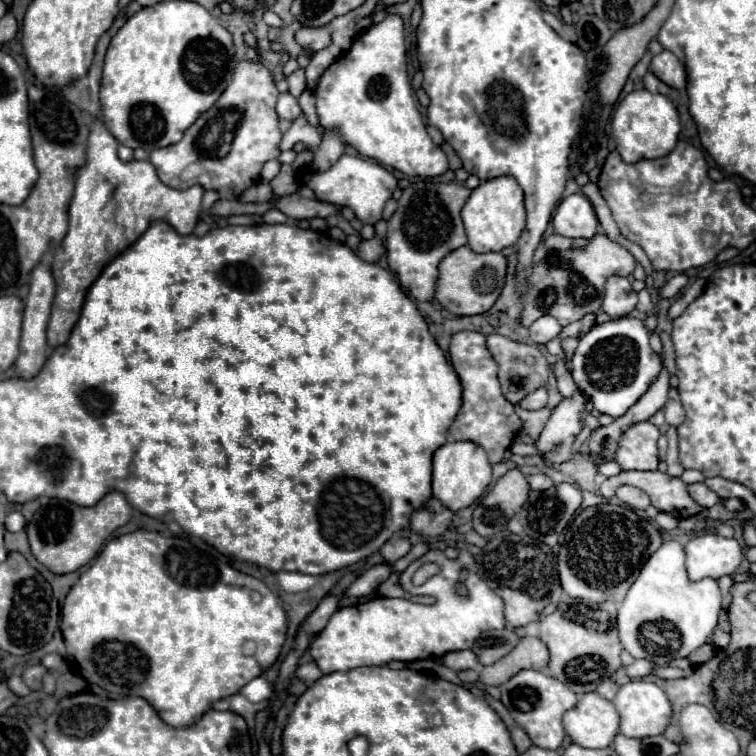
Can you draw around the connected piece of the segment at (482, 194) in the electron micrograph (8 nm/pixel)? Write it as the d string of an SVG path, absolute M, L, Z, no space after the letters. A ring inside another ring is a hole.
M499 176L493 180L485 180L471 192L467 204L461 210L461 218L467 230L471 250L501 252L503 248L513 246L525 228L523 190L513 176Z

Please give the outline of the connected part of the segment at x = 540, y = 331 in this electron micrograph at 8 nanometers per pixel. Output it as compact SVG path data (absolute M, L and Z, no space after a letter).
M541 316L529 326L529 332L535 344L547 344L549 340L557 338L557 334L561 332L561 326L553 316Z

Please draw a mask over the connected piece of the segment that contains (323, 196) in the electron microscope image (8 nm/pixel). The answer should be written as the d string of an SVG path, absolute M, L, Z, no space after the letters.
M343 154L337 160L337 164L333 164L327 172L321 172L321 174L319 172L303 172L301 184L309 186L315 192L317 200L321 200L321 202L349 206L363 224L375 224L377 220L381 220L385 202L397 190L397 178L389 170L385 170L381 164L377 164L375 160L369 160L369 158L347 156L347 154Z

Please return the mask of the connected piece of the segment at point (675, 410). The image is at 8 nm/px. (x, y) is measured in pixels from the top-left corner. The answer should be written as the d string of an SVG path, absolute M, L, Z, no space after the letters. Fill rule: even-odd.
M671 390L671 396L669 396L663 412L665 412L667 424L671 424L671 426L679 426L685 420L685 410L683 410L683 404L681 404L679 396L675 394L675 390Z

